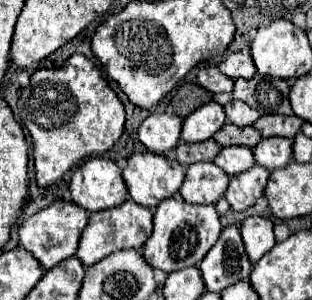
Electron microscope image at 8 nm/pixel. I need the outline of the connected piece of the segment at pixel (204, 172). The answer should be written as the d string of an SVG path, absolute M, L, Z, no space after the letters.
M196 163L188 167L186 179L180 187L180 195L186 203L216 203L230 183L230 177L214 163Z

